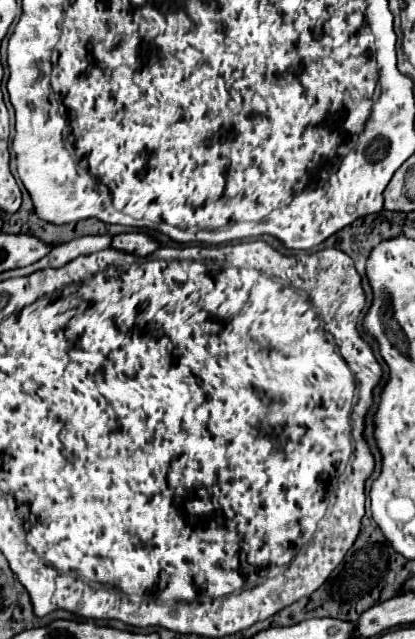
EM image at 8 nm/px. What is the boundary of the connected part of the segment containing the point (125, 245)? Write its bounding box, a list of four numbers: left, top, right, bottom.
[111,232,159,256]

